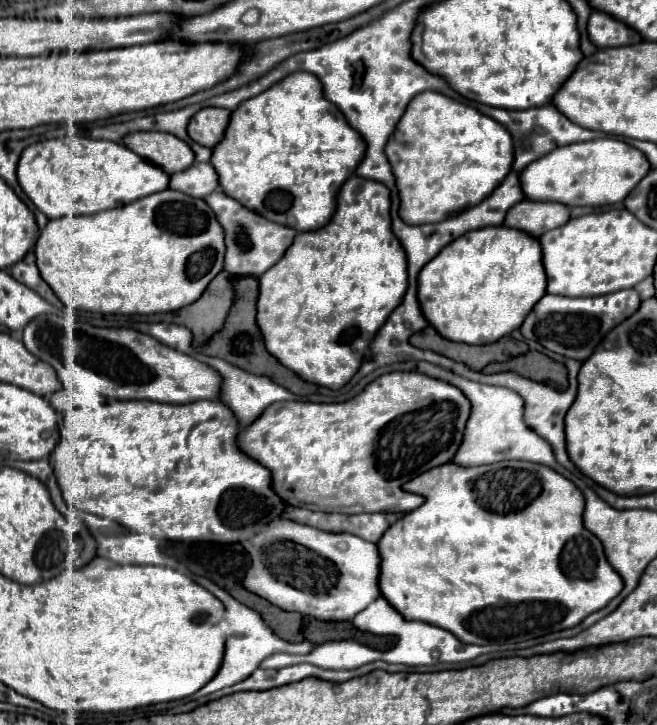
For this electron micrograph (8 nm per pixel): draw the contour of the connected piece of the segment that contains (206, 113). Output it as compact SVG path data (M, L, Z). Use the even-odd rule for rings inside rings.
M202 108L192 116L188 124L188 136L206 148L214 148L224 136L228 122L230 112L226 108Z

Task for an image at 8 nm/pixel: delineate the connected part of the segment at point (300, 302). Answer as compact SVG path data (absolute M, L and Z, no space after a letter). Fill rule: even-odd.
M350 176L344 182L344 194L342 188L338 192L338 206L336 206L336 214L332 216L332 220L314 232L300 232L294 238L294 244L286 250L284 258L272 266L272 270L268 270L262 278L260 278L260 296L258 296L258 326L264 334L266 340L266 348L270 354L274 354L286 368L294 370L302 380L312 382L316 386L326 386L330 390L340 390L360 368L372 338L376 336L376 332L382 328L382 324L386 322L386 318L390 316L390 312L402 302L404 298L404 290L408 288L408 272L406 272L406 254L404 248L400 246L400 240L392 234L392 222L390 222L390 192L382 182L376 180L366 180L360 176Z

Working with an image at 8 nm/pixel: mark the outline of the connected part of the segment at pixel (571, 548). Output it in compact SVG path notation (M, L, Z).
M504 460L496 464L486 464L486 466L460 466L456 462L448 462L444 466L436 466L412 480L408 480L404 490L420 494L426 498L426 502L416 508L414 512L406 514L402 520L384 534L384 538L378 542L380 548L380 592L388 602L400 610L408 620L422 620L440 628L450 630L460 642L466 644L506 644L508 640L512 642L524 642L530 638L538 638L550 632L558 632L564 628L574 628L578 626L588 614L594 610L602 610L612 598L620 594L622 578L612 570L608 560L604 558L604 546L602 542L584 528L582 514L584 514L584 496L580 488L564 478L562 474L556 474L556 470L550 470L548 466L540 466L534 462L522 462L522 460Z

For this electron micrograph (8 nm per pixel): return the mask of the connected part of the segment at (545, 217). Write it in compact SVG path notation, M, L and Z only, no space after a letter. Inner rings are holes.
M522 200L514 204L504 224L508 228L520 228L528 232L534 238L540 238L544 232L554 230L570 220L570 210L566 204L560 202L534 202L534 200ZM538 230L538 232L534 232Z

